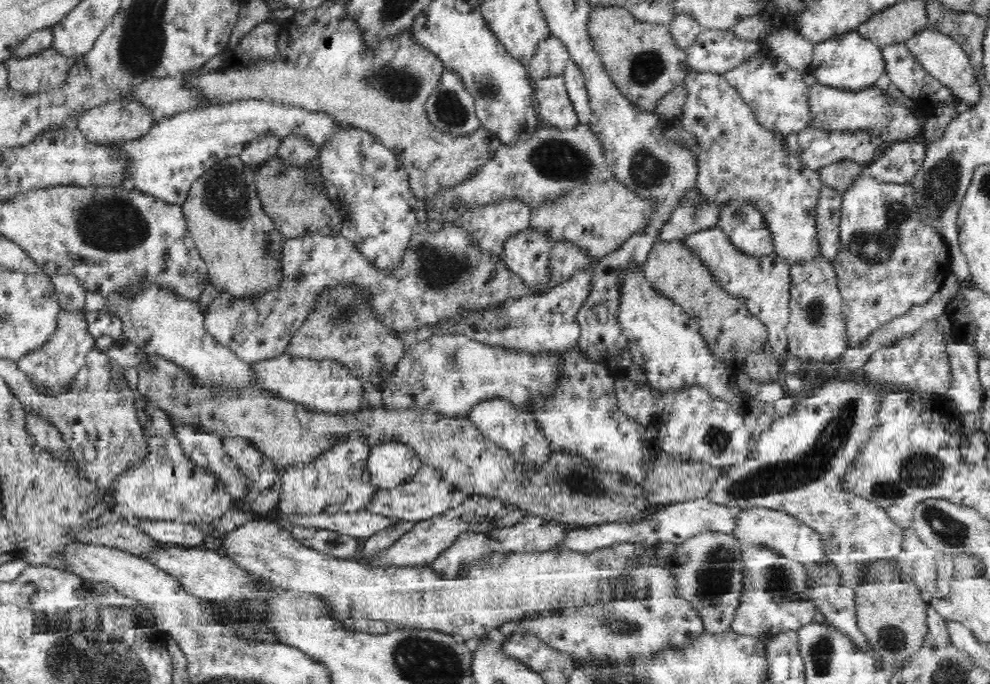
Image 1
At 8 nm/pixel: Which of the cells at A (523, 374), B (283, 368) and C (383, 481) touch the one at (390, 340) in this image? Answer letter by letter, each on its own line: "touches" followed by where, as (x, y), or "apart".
A: touches (393, 369)
B: touches (325, 359)
C: apart

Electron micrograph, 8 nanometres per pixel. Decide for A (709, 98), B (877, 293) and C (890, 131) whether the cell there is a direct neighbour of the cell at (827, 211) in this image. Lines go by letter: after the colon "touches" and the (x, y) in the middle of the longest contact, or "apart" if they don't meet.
A: touches (815, 222)
B: touches (839, 228)
C: apart

